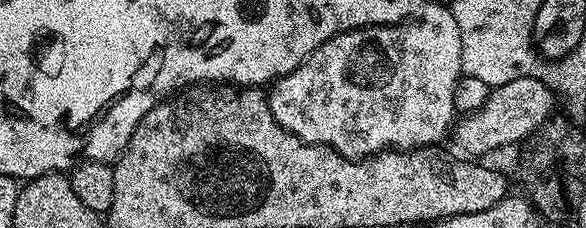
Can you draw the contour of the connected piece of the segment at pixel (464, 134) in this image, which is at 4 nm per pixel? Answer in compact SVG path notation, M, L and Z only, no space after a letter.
M521 76L517 80L509 80L509 84L494 87L489 100L477 108L477 112L464 114L454 123L453 138L455 134L456 144L467 156L483 156L479 154L491 154L502 146L511 146L519 141L522 143L556 113L555 100L557 94L539 76Z

